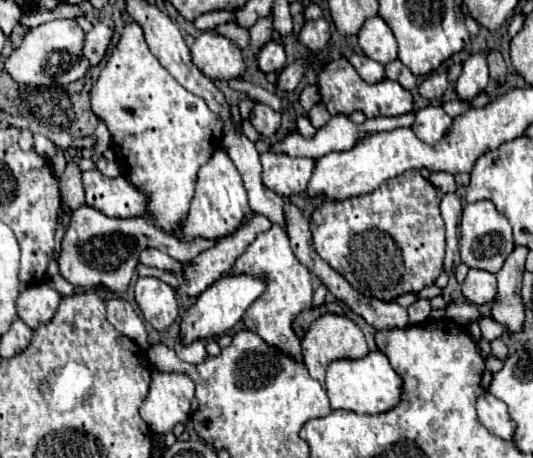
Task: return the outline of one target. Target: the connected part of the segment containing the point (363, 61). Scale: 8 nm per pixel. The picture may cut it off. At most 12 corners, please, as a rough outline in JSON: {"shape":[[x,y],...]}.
{"shape":[[364,54],[350,56],[350,64],[368,84],[384,80],[384,66]]}

